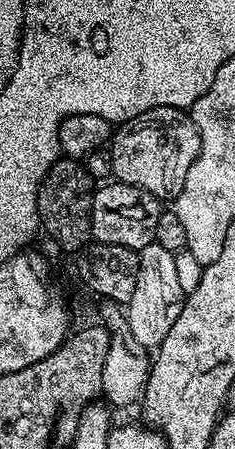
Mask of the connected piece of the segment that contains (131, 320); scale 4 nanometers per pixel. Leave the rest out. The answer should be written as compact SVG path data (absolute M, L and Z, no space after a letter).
M148 243L138 254L135 293L131 293L127 304L127 330L134 335L135 341L146 349L160 347L163 337L171 333L175 317L179 317L185 296L186 292L179 289L174 252L163 249L158 243Z

